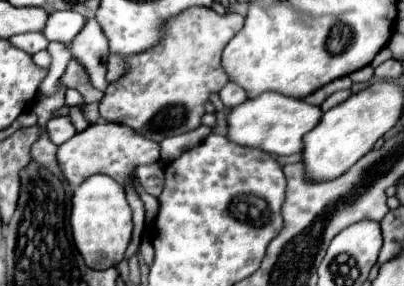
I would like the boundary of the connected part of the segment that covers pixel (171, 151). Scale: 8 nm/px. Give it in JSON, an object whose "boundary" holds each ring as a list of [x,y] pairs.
{"boundary":[[[199,126],[191,132],[185,132],[185,134],[179,134],[179,136],[171,136],[171,138],[165,138],[161,142],[161,160],[163,162],[171,162],[175,160],[175,156],[183,154],[185,150],[201,144],[203,138],[207,138],[211,134],[211,128],[209,126]]]}

